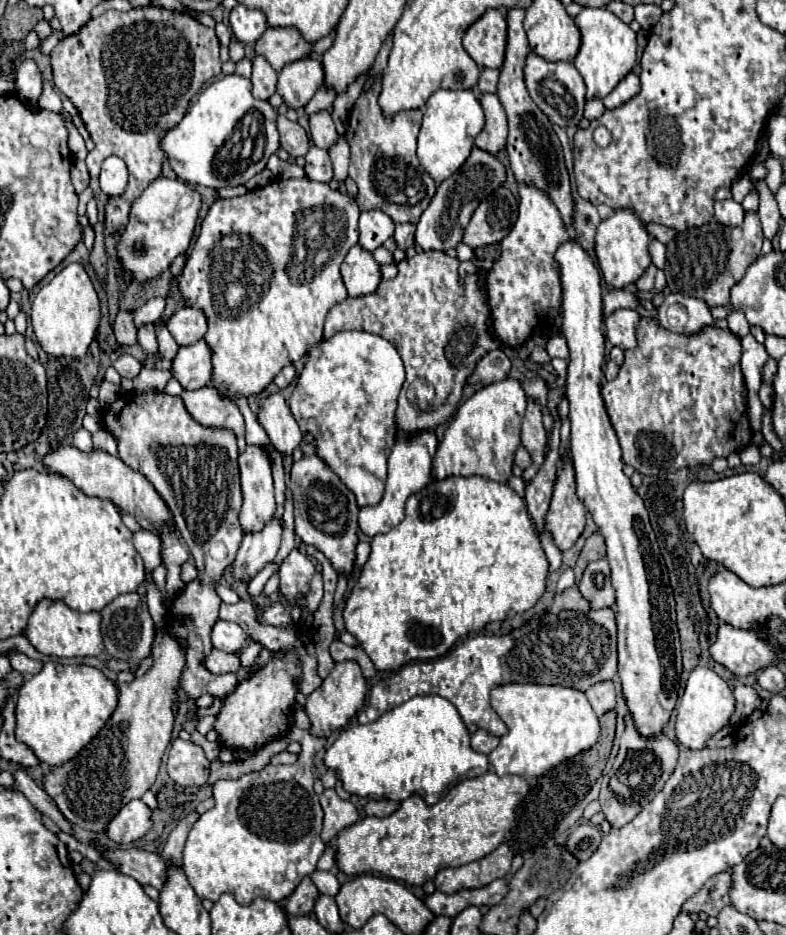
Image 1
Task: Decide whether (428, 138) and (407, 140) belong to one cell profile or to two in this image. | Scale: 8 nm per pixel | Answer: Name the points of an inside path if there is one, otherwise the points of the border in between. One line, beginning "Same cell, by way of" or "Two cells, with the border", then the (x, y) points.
Two cells, with the border (423, 109), (421, 130), (417, 139), (417, 155), (422, 168), (425, 168), (426, 172), (429, 172), (429, 175), (438, 184)

